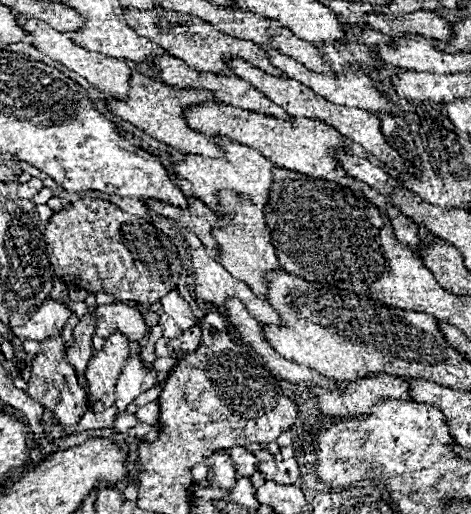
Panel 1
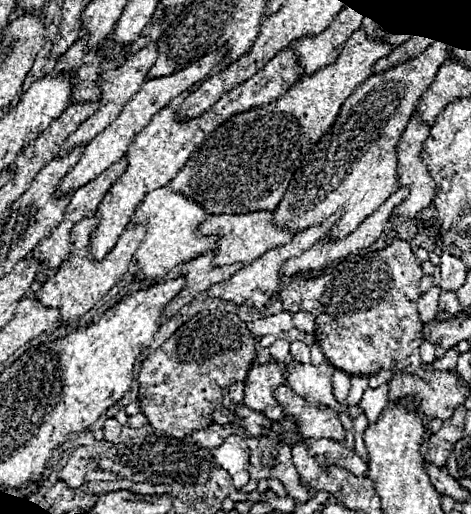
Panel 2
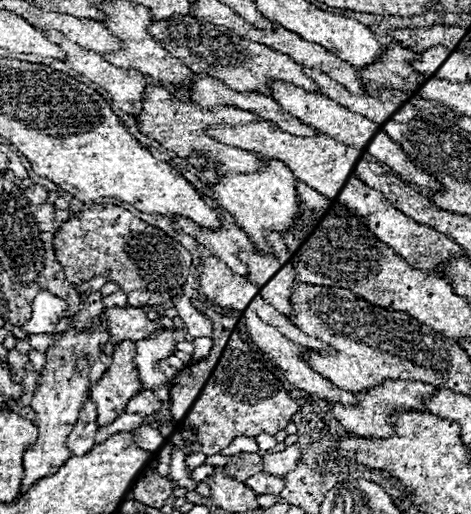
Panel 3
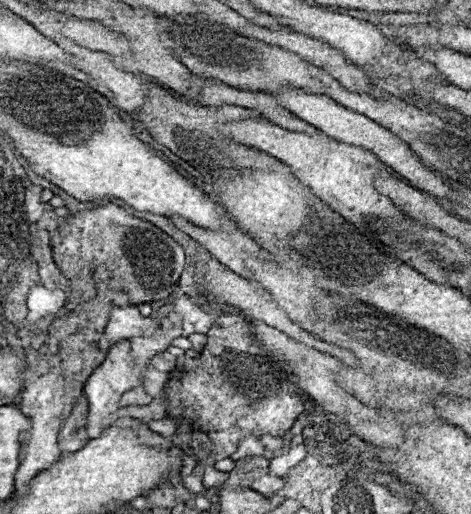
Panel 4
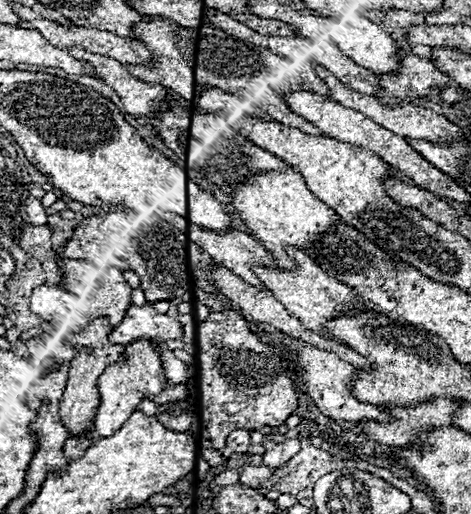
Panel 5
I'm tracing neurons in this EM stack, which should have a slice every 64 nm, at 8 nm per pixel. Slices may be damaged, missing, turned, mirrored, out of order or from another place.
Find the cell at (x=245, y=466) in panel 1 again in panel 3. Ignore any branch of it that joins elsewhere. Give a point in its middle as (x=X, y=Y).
(x=241, y=445)

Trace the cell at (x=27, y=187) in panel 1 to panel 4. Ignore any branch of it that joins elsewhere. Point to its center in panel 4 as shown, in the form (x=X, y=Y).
(x=33, y=198)

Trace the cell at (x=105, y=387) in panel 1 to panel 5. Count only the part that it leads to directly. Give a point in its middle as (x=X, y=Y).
(x=122, y=386)

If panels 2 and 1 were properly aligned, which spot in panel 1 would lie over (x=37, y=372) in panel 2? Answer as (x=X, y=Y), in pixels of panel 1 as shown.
(x=67, y=101)

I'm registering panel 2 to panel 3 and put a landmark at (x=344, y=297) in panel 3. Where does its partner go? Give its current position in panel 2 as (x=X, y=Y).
(x=311, y=161)

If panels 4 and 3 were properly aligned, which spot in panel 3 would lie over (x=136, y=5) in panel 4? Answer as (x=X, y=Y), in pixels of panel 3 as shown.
(x=140, y=8)

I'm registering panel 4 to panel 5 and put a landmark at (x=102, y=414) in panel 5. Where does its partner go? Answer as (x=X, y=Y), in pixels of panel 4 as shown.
(x=91, y=417)

